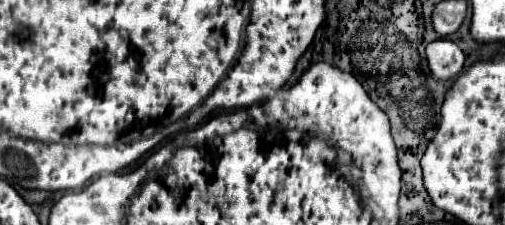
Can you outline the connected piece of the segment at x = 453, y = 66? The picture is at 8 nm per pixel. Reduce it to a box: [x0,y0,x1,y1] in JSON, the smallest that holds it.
[426,38,464,80]

